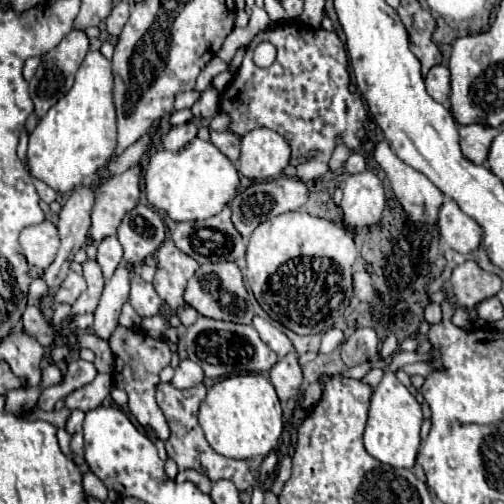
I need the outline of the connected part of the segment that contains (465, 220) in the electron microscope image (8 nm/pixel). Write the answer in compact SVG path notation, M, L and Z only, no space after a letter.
M447 200L439 212L439 234L459 254L469 254L481 244L481 226L463 214L453 200Z

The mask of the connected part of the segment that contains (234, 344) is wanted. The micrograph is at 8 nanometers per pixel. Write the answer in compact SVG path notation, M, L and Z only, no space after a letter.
M199 316L197 322L187 328L185 350L187 358L199 364L209 378L235 376L239 372L267 372L277 362L277 354L261 342L253 326L213 320L207 316Z

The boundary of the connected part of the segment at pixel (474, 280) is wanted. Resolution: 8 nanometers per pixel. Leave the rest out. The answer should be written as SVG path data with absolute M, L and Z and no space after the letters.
M467 260L453 270L451 290L459 306L473 310L479 302L495 296L501 290L501 278L481 270L477 262Z

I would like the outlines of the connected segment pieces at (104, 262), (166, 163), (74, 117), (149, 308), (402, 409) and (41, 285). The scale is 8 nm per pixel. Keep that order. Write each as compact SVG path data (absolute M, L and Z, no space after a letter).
M109 236L99 244L99 252L97 252L97 262L103 270L105 280L109 280L115 272L115 268L121 264L123 260L123 248L117 240L117 236Z
M193 138L183 150L161 150L151 156L145 170L145 194L147 200L169 214L175 222L197 222L219 214L227 206L239 188L239 174L235 164L221 154L211 142Z
M87 52L71 90L49 108L29 136L31 174L57 192L71 192L85 178L105 166L115 150L117 124L113 106L113 74L109 60L99 52Z
M133 276L133 280L131 280L131 296L129 296L129 302L131 302L131 306L135 308L135 312L141 318L159 314L161 304L163 304L163 300L155 292L153 284L141 280L139 276Z
M395 366L385 368L385 376L379 382L379 386L373 390L371 396L371 408L369 408L369 420L363 434L365 450L377 458L383 464L389 464L393 468L413 468L417 452L419 452L419 430L423 422L423 412L415 396L397 380Z
M31 276L31 284L29 284L29 298L33 300L47 298L49 296L49 286L40 276Z

